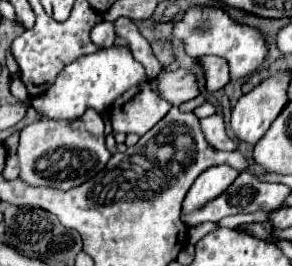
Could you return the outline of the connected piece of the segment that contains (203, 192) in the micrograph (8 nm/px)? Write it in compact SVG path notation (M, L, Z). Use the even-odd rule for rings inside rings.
M211 167L209 171L203 171L199 179L191 185L185 201L183 201L183 213L193 213L201 207L205 207L209 201L217 199L239 175L239 171L231 167Z

